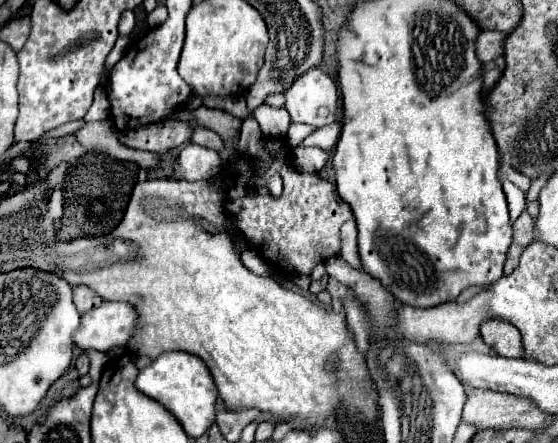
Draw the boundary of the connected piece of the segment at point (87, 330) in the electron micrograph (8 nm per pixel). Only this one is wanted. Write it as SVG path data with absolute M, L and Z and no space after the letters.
M102 302L98 308L92 308L82 314L80 326L74 332L72 340L82 350L100 350L108 352L114 346L126 346L128 338L136 328L136 310L124 302Z

